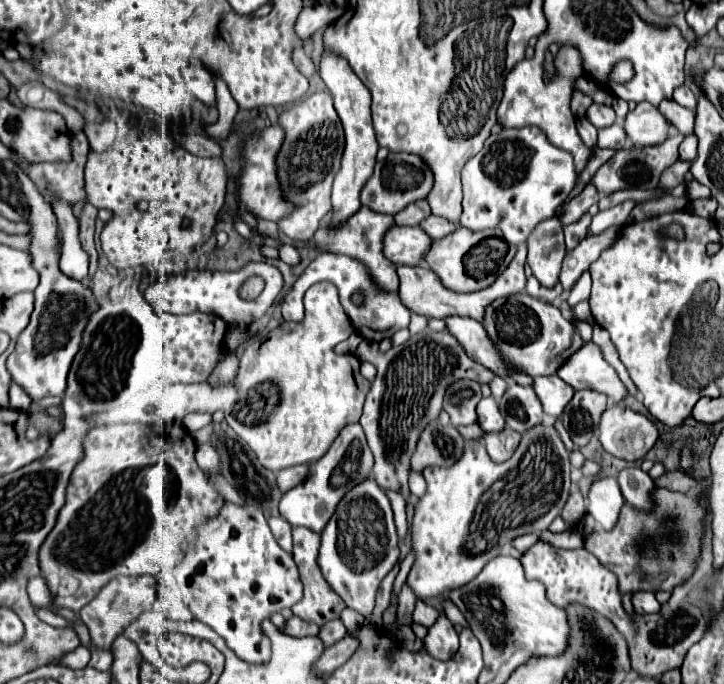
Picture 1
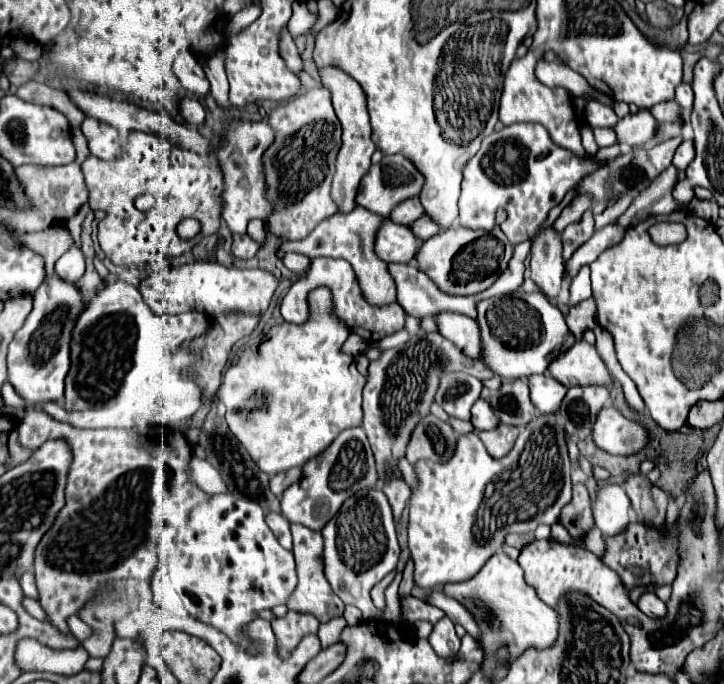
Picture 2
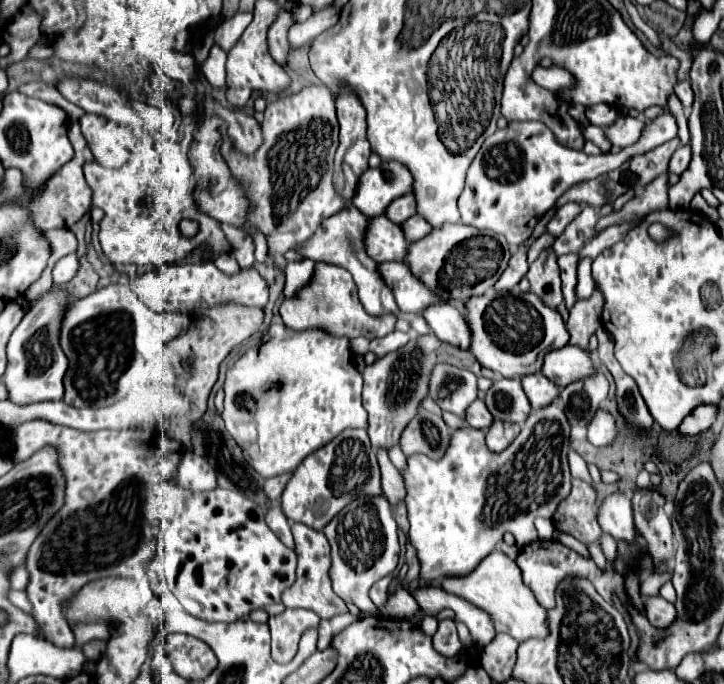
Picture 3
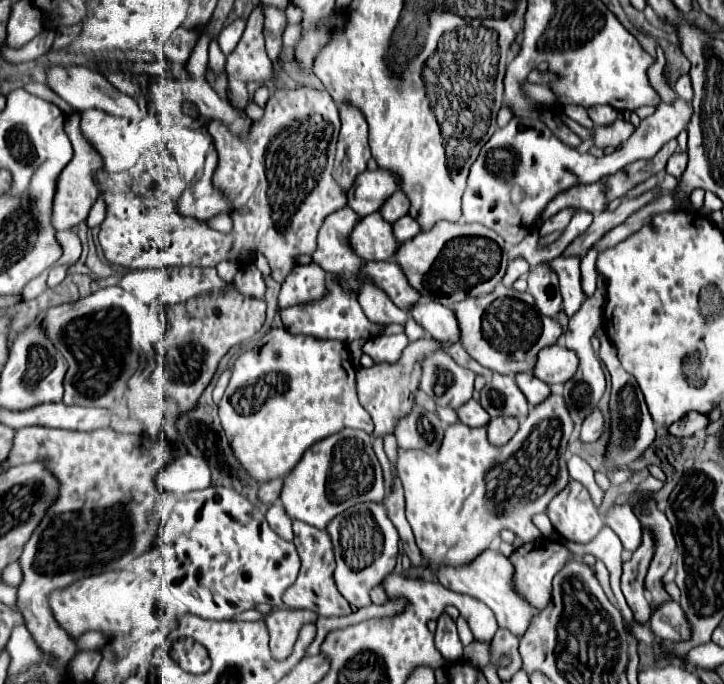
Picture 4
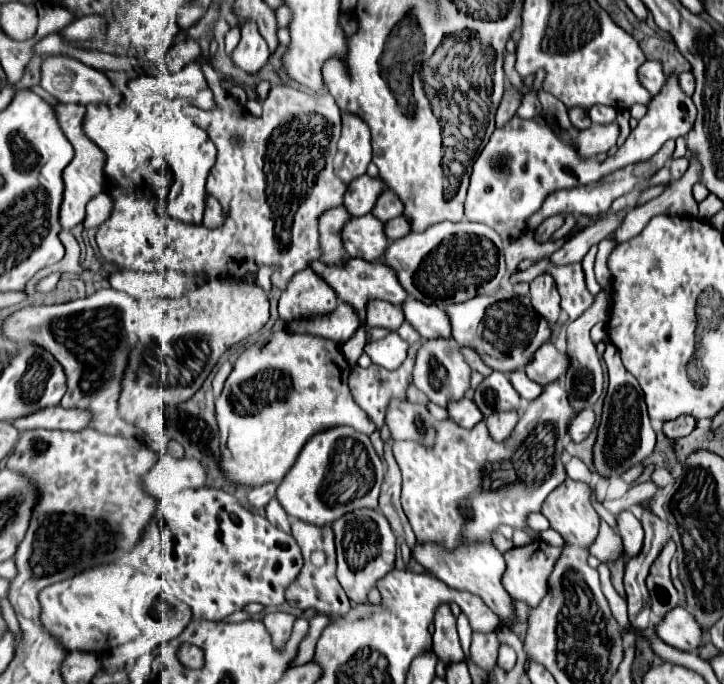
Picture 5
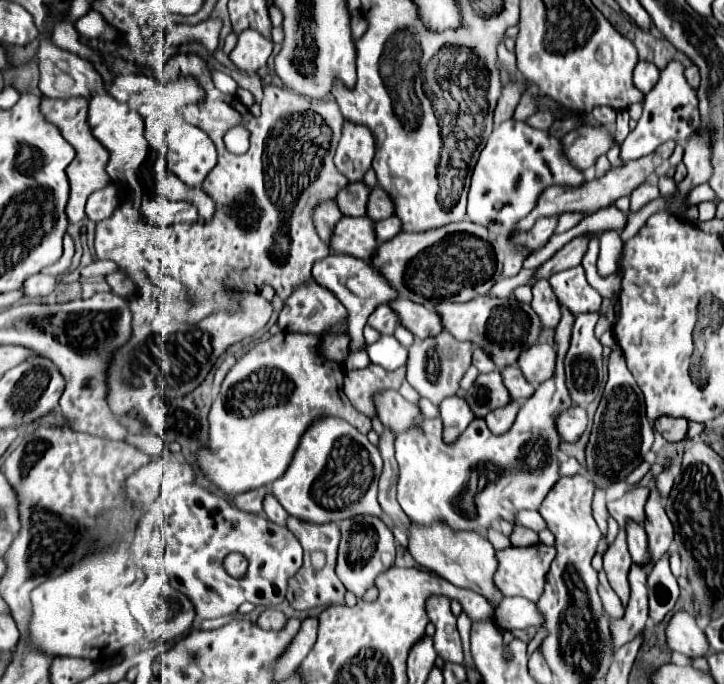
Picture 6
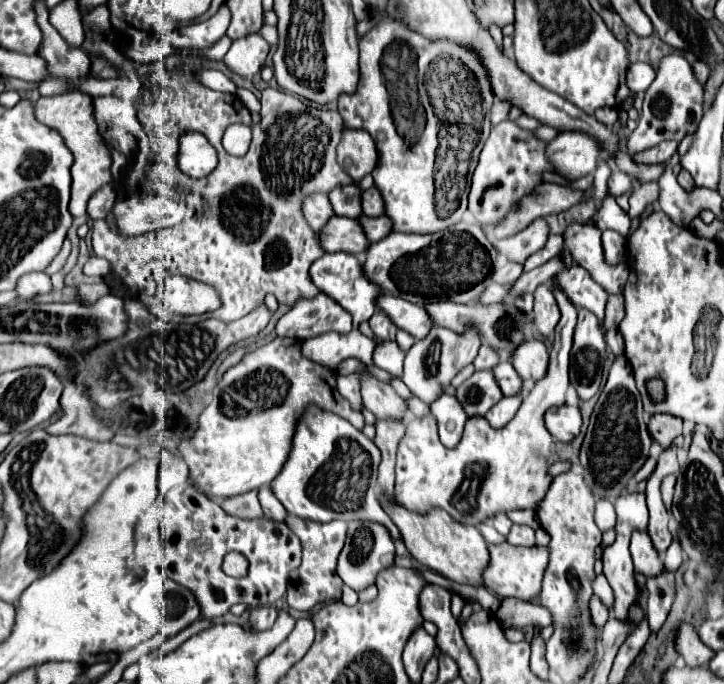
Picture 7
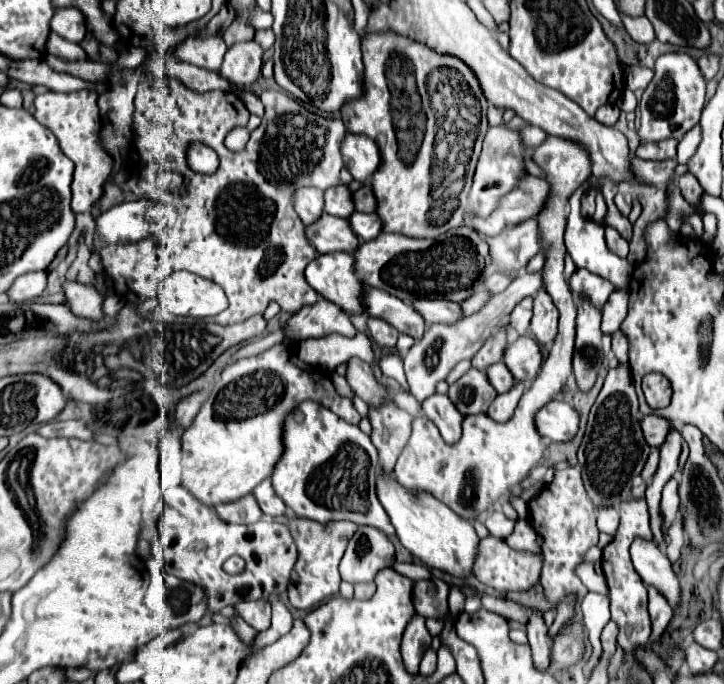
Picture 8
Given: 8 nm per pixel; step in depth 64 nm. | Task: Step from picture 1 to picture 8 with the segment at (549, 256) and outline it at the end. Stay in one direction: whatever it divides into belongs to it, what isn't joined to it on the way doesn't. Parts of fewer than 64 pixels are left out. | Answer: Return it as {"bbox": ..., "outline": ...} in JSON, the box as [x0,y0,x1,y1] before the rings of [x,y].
{"bbox":[530,290,558,348],"outline":[[[540,290],[534,298],[534,316],[530,328],[536,342],[544,348],[548,348],[558,334],[558,310],[544,290]]]}

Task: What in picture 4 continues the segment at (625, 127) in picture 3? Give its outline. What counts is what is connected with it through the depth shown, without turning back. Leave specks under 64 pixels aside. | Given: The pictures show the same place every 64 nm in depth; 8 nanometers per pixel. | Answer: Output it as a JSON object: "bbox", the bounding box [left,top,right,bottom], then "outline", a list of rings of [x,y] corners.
{"bbox":[592,120,634,148],"outline":[[[616,120],[610,126],[594,126],[594,136],[592,136],[592,146],[596,148],[616,148],[620,146],[626,138],[630,138],[630,134],[634,132],[634,126],[630,122],[624,120]]]}

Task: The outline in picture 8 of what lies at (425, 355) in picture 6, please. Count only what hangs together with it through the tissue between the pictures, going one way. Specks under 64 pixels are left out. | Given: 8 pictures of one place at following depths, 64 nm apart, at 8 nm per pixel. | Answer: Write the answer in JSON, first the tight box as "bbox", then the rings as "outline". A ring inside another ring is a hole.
{"bbox":[404,272,542,402],"outline":[[[522,272],[502,294],[494,296],[486,306],[482,306],[480,312],[476,312],[472,316],[466,316],[466,318],[462,318],[462,320],[458,320],[454,324],[432,324],[424,332],[424,336],[404,356],[404,370],[406,370],[408,384],[410,384],[410,394],[418,402],[422,402],[430,394],[434,394],[436,392],[434,390],[436,388],[436,382],[444,380],[448,376],[448,372],[460,360],[470,360],[482,348],[482,344],[490,338],[490,334],[494,332],[494,328],[498,326],[498,322],[504,316],[508,316],[522,298],[532,296],[540,288],[542,288],[542,274],[540,272],[536,272],[536,274]],[[438,344],[440,344],[440,350],[438,350]]]}

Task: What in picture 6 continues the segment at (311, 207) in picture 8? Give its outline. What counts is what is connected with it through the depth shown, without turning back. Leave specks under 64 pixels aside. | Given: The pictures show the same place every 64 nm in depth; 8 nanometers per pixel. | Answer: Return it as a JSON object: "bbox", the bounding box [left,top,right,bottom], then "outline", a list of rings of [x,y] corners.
{"bbox":[312,200,342,244],"outline":[[[322,200],[314,206],[312,210],[312,220],[314,220],[314,228],[318,232],[318,236],[328,244],[330,240],[330,230],[334,228],[334,222],[338,222],[338,218],[342,218],[342,212],[338,210],[338,206],[334,206],[332,200]]]}

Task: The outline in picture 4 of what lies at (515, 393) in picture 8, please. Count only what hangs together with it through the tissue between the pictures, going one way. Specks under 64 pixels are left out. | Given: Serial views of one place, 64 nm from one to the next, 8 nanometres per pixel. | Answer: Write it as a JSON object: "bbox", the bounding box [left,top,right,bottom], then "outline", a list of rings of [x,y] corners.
{"bbox":[488,416,518,446],"outline":[[[502,416],[502,418],[492,418],[488,422],[488,438],[494,446],[506,444],[518,430],[518,418]]]}

